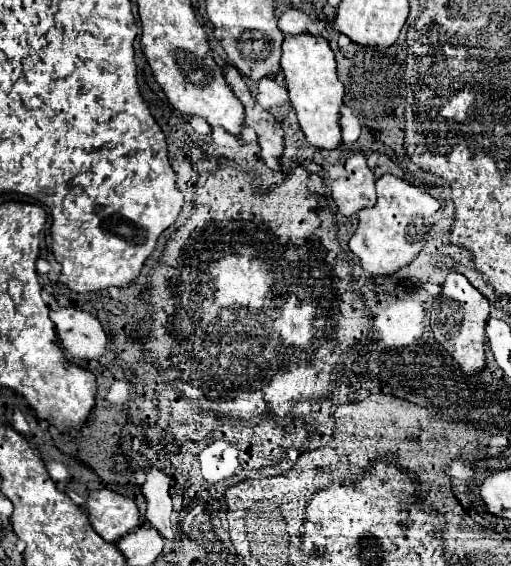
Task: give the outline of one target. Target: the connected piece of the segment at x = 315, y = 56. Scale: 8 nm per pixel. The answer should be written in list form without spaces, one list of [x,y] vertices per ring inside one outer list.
[[[287,34],[283,42],[281,70],[289,90],[291,106],[297,112],[301,130],[305,132],[309,144],[317,148],[337,148],[341,142],[339,128],[339,108],[343,104],[343,84],[337,78],[335,58],[329,48],[329,42],[323,36],[315,34]]]

